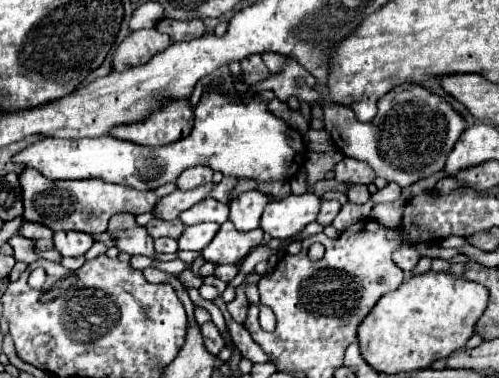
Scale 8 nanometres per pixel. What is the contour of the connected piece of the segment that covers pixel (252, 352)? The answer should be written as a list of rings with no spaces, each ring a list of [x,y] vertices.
[[[219,296],[212,301],[223,313],[226,324],[228,324],[228,332],[230,332],[230,336],[232,336],[232,340],[234,340],[234,344],[236,344],[236,348],[242,352],[242,356],[244,358],[248,358],[248,360],[252,360],[252,362],[268,362],[268,356],[260,350],[260,346],[250,338],[250,334],[248,334],[248,330],[242,326],[242,324],[238,324],[238,322],[234,322],[230,313],[227,310],[226,303],[222,300],[222,297]]]

